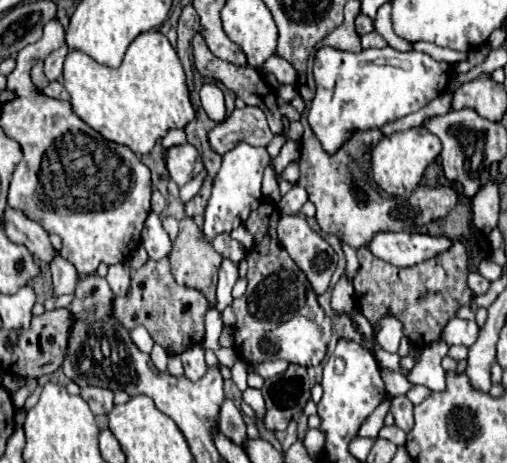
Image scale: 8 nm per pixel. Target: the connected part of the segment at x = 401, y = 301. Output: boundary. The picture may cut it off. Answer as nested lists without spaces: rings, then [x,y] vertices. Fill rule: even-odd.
[[[452,243],[452,247],[436,259],[428,259],[422,265],[406,269],[388,265],[386,261],[374,257],[368,247],[360,247],[356,253],[360,263],[354,277],[356,307],[372,325],[374,335],[376,329],[380,329],[380,319],[392,315],[404,325],[404,337],[410,345],[422,349],[442,337],[444,325],[454,317],[458,307],[470,305],[472,301],[472,291],[466,285],[468,255],[462,243]]]

